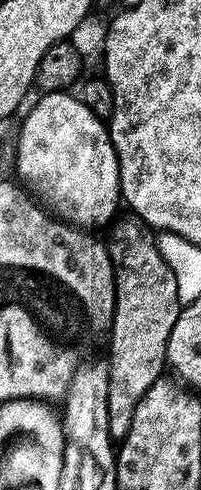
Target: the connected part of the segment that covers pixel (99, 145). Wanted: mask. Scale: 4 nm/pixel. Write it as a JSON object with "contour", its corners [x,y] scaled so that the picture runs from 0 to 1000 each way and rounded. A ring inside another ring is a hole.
{"contour":[[[338,186],[229,188],[189,198],[85,269],[85,351],[124,365],[119,382],[209,418],[239,420],[259,439],[333,457],[408,469],[483,469],[463,465],[537,459],[587,439],[582,416],[607,414],[607,404],[592,331],[527,247],[453,233],[453,224]]]}

